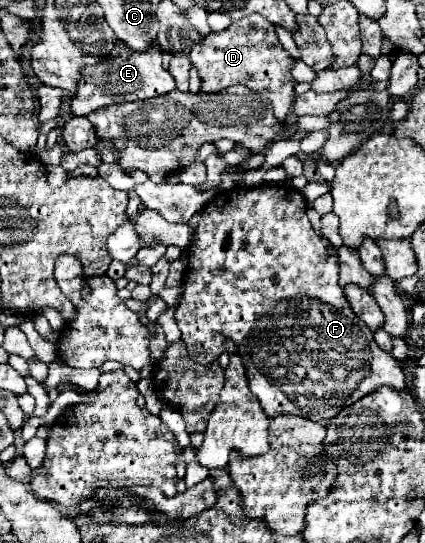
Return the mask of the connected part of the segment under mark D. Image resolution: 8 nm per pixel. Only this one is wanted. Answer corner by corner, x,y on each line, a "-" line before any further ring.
253,16
253,22
245,20
241,26
235,24
235,26
229,26
227,30
223,30
223,32
217,32
217,34
213,32
213,34
205,36
203,42
199,42
191,48
189,58
199,72
201,92
221,92
221,90
225,90
229,86
235,86
235,84
247,84
251,90
267,96
273,102
277,120
285,120
285,116
289,114
289,108
291,108
293,96
295,96
295,84
297,84
293,74
291,74
293,58
281,46
281,42
277,38
277,32
275,32
275,26
269,20
265,20
263,16

